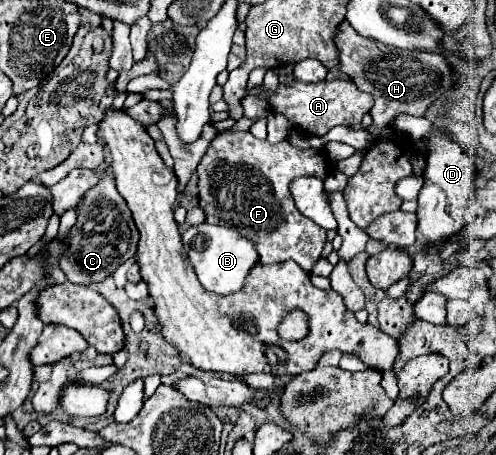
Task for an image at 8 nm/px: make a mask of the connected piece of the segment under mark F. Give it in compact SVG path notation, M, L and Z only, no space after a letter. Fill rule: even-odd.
M220 130L196 170L204 174L198 182L198 206L204 210L206 222L236 228L244 238L252 240L262 264L294 260L300 268L312 270L324 250L326 230L296 208L290 182L302 176L326 180L328 166L324 150L296 148L288 140L270 144L250 132Z

